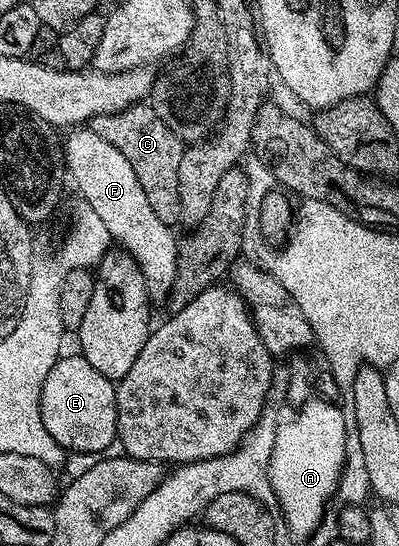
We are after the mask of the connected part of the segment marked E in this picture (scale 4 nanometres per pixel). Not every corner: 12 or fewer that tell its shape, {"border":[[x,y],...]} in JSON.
{"border":[[78,353],[41,388],[41,418],[67,452],[117,438],[116,383]]}

